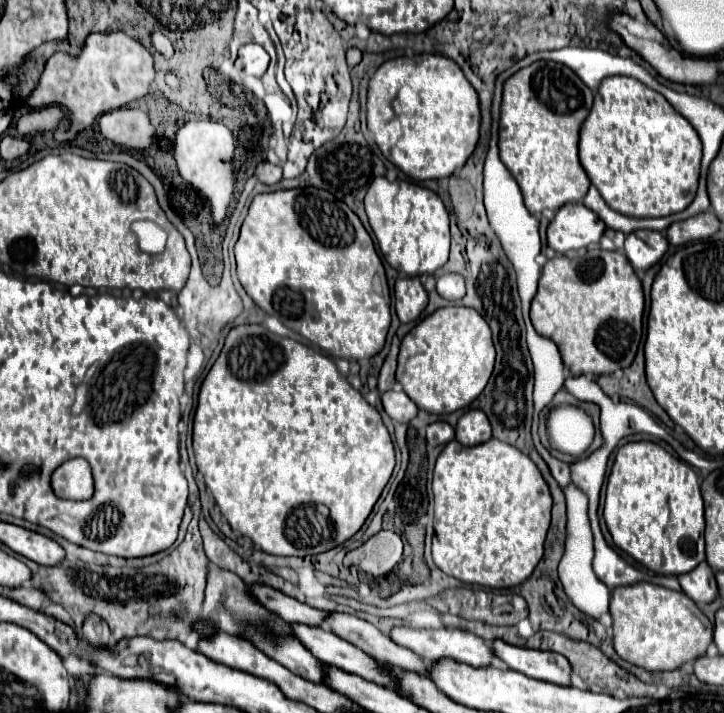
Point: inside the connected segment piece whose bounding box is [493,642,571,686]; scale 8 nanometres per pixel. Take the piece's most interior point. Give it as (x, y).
(546, 666)

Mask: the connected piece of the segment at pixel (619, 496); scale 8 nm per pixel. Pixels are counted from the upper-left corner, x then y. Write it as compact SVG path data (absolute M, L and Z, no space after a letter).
M629 442L617 450L603 516L615 546L657 574L687 574L705 560L699 478L691 466L653 442Z

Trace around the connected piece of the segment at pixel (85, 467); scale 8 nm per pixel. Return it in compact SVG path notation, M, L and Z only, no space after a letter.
M73 458L53 472L53 491L63 499L89 500L93 496L91 466L83 458Z

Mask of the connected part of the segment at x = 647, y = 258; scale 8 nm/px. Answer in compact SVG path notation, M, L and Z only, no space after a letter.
M639 230L625 240L625 256L635 270L649 270L655 266L665 256L667 248L667 238L655 230Z

